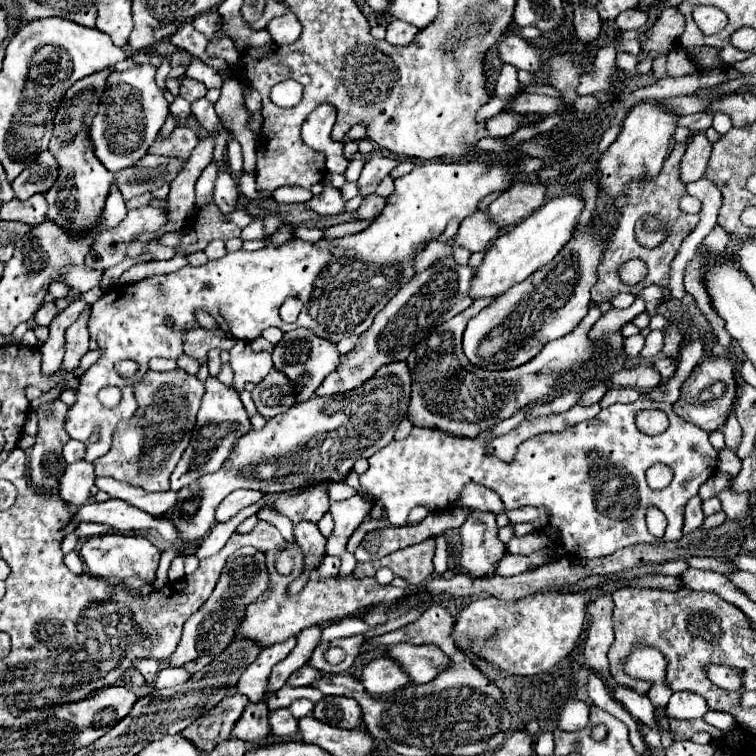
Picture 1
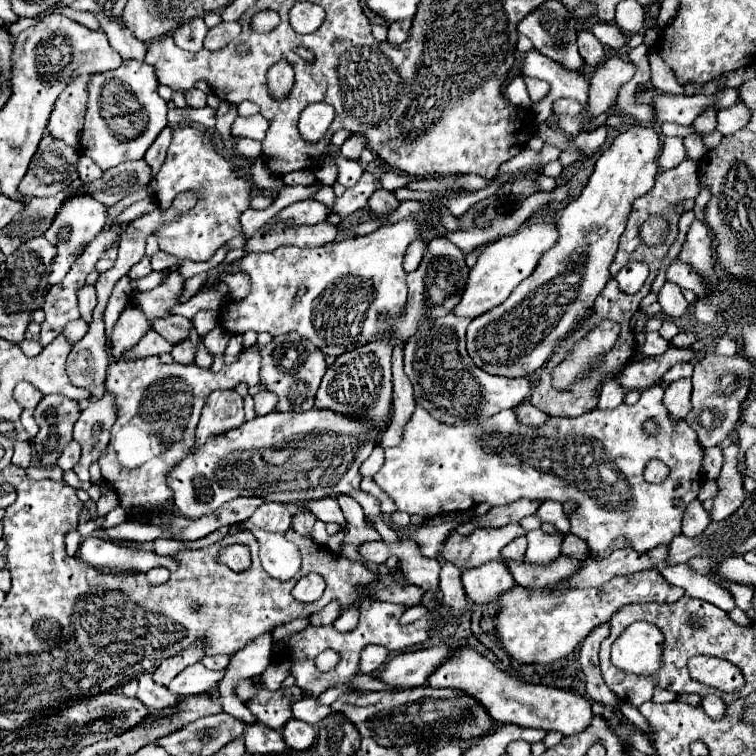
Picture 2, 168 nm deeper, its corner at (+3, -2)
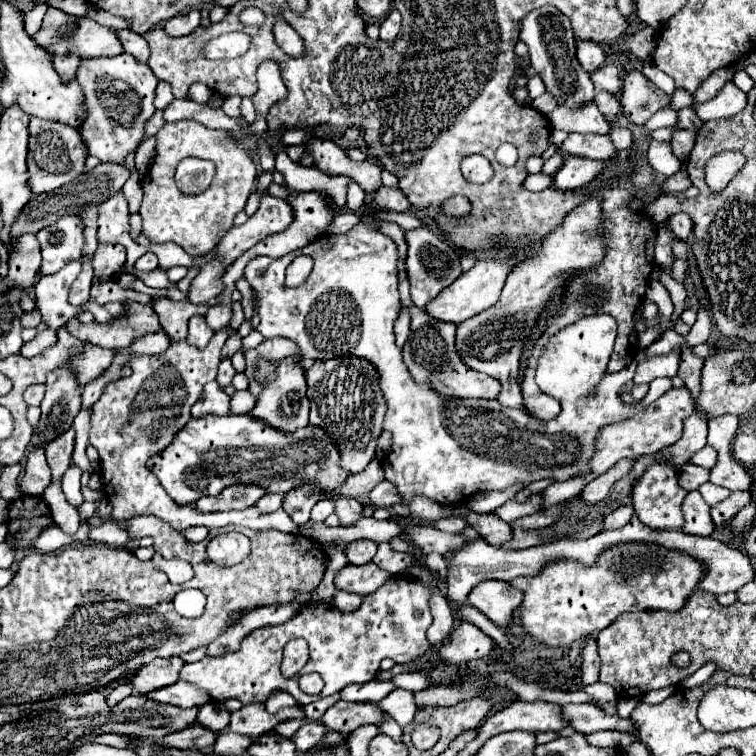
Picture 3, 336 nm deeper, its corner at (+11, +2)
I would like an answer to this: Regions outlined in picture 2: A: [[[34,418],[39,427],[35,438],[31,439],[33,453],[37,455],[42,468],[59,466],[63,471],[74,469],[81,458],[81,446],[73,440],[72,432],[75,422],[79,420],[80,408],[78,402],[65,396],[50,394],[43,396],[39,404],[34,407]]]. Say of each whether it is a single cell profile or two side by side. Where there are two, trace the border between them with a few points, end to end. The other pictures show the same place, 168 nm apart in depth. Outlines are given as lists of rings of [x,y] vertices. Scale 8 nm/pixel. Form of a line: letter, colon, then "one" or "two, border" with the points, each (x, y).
A: two, border (72, 440), (58, 456), (56, 460), (57, 465)

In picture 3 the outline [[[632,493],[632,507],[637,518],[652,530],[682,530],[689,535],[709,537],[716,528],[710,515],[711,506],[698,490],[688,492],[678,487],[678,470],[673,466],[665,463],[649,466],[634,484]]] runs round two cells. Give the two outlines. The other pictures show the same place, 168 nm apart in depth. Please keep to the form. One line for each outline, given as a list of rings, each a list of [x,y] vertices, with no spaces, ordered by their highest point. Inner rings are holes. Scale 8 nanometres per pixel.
[[[665,463],[649,466],[634,484],[632,493],[632,507],[641,523],[652,530],[682,530],[685,524],[682,505],[688,491],[678,487],[678,470],[673,466]]]
[[[698,490],[688,492],[682,505],[685,518],[683,533],[701,537],[712,535],[716,525],[713,524],[710,509],[711,506],[703,500],[703,496],[699,494]]]

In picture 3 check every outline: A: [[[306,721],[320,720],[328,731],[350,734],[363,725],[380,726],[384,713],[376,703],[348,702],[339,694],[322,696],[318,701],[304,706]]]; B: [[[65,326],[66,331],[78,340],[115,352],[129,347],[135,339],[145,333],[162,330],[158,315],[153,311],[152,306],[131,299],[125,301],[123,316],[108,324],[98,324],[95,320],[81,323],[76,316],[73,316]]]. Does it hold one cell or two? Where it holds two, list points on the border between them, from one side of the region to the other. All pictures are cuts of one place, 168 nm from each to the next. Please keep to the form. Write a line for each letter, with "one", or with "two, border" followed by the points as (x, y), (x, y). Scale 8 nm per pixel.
A: two, border (342, 700), (338, 700), (333, 704), (320, 717), (320, 720)
B: one

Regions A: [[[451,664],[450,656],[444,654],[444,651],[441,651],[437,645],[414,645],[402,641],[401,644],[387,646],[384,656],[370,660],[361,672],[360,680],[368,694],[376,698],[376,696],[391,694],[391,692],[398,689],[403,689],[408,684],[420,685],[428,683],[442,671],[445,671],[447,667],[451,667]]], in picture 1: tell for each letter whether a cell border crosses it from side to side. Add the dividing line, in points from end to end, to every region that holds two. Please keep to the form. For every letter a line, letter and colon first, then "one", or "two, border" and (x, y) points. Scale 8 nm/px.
A: two, border (384, 655), (394, 658), (399, 662), (411, 683)

